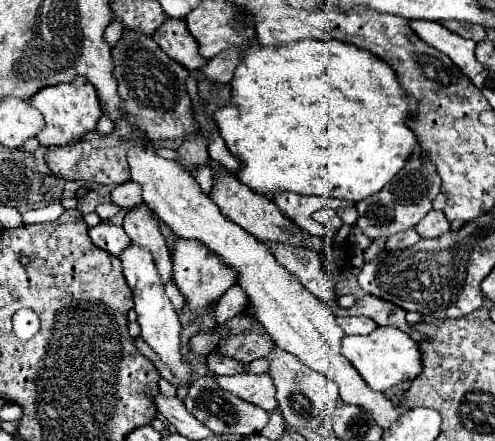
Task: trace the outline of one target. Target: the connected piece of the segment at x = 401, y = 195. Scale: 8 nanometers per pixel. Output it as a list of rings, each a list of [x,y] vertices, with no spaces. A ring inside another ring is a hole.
[[[415,152],[407,158],[407,164],[403,170],[377,194],[371,194],[369,198],[363,198],[363,202],[357,204],[359,220],[355,226],[363,230],[369,238],[379,236],[391,236],[409,228],[415,228],[415,224],[431,210],[431,202],[441,192],[441,178],[437,174],[437,168],[433,162],[425,160],[421,152]]]

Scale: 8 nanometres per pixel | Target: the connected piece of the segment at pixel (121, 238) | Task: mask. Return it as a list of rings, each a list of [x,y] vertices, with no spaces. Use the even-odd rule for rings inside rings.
[[[101,222],[93,228],[89,228],[89,238],[97,248],[101,248],[113,256],[119,256],[119,250],[123,250],[123,246],[127,246],[127,242],[129,242],[129,238],[121,226],[107,224],[107,222]]]

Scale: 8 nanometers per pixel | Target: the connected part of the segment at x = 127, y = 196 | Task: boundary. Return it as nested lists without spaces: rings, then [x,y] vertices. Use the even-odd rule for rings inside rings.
[[[133,180],[115,186],[115,190],[111,192],[111,202],[121,206],[121,208],[127,208],[127,210],[131,206],[137,206],[137,202],[143,202],[141,186],[137,182],[133,182]]]

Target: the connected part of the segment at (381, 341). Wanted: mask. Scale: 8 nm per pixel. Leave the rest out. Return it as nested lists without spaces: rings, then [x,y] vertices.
[[[379,326],[367,336],[345,336],[341,340],[341,354],[353,364],[359,376],[375,390],[383,392],[399,382],[413,382],[413,378],[423,370],[421,350],[419,346],[399,328],[393,326]]]

